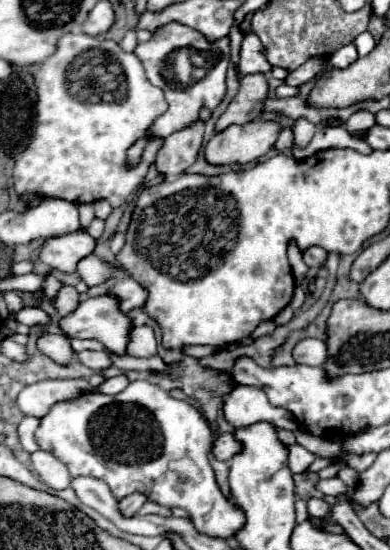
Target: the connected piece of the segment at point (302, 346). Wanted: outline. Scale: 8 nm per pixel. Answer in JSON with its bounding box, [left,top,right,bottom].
[293,339,327,365]

